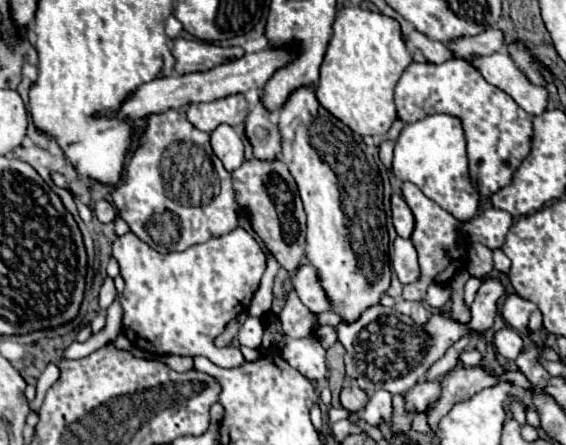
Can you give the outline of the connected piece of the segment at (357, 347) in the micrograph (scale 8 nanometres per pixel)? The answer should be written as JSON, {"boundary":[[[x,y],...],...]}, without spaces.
{"boundary":[[[486,277],[470,307],[468,323],[458,323],[448,313],[436,313],[428,317],[426,325],[416,329],[410,317],[378,303],[366,309],[362,317],[358,317],[358,321],[352,323],[342,321],[338,313],[320,313],[318,325],[332,325],[336,329],[338,341],[346,347],[346,373],[358,383],[360,389],[364,389],[366,393],[386,389],[392,395],[400,395],[414,387],[428,373],[432,363],[436,363],[446,353],[446,349],[452,347],[466,333],[484,335],[494,325],[496,301],[502,293],[504,287],[496,279]]]}

